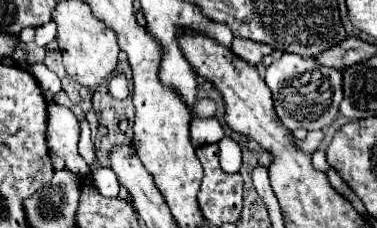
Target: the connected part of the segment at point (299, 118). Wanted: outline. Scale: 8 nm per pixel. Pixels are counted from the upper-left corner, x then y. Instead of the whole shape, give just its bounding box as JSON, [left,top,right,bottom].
[264,53,344,131]

